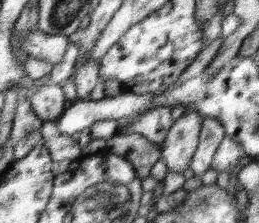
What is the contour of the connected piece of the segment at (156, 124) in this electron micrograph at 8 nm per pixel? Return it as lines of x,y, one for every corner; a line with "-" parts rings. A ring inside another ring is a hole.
157,107
143,113
125,127
121,127
121,124
118,123
117,133
140,133
161,147
172,124
171,107

